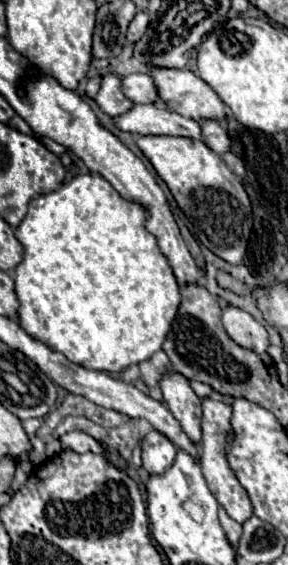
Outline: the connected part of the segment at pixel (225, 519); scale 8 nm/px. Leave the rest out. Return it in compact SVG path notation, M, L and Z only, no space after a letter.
M223 506L219 508L219 520L221 520L221 526L223 526L229 542L231 542L233 546L237 546L237 540L239 540L239 536L241 536L241 524L235 522L235 520L225 512Z

